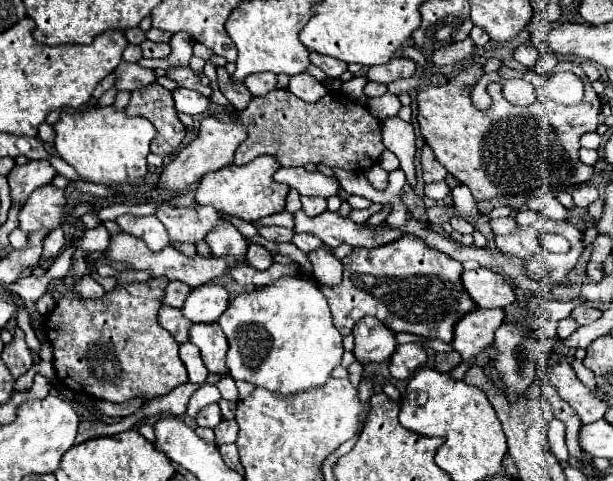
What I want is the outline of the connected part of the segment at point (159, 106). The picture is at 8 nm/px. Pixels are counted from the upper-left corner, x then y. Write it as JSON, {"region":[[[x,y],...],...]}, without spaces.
{"region":[[[150,84],[146,88],[132,90],[126,114],[144,116],[154,124],[156,136],[150,146],[154,154],[170,156],[182,146],[186,138],[186,128],[176,116],[172,94],[160,84]]]}

